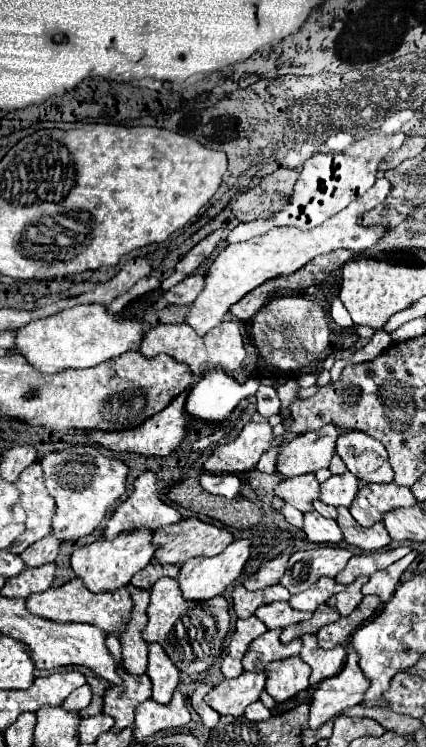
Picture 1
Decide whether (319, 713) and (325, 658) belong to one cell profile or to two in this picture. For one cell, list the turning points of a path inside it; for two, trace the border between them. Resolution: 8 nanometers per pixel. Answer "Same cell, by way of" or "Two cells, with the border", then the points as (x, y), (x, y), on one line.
Two cells, with the border (316, 686), (319, 686), (325, 679), (333, 678), (335, 675), (338, 675), (343, 670), (347, 656), (347, 648)

